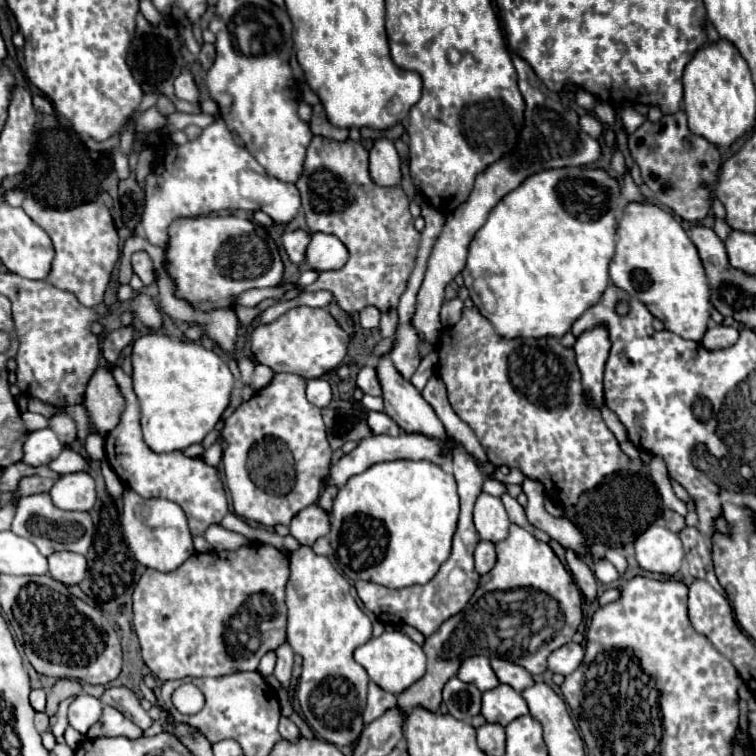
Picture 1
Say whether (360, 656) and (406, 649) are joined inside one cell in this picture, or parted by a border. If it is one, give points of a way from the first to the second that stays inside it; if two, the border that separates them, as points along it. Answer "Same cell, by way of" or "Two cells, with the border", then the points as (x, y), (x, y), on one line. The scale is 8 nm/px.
Same cell, by way of (383, 667), (406, 652)

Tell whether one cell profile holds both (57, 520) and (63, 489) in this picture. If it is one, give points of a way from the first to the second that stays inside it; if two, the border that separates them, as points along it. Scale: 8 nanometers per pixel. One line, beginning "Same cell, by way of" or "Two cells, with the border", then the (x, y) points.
Two cells, with the border (48, 493), (51, 496), (51, 501), (53, 502), (53, 505), (55, 505), (55, 507), (58, 507), (60, 510), (89, 512)

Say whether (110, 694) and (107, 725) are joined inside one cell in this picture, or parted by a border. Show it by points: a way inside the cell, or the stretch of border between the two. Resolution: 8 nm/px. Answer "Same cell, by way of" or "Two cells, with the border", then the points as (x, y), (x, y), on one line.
Two cells, with the border (104, 706), (115, 707), (127, 719), (130, 719), (135, 725), (144, 730)

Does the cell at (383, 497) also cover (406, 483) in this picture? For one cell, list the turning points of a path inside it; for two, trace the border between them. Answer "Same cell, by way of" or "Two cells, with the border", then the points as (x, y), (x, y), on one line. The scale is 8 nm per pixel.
Same cell, by way of (394, 490)

